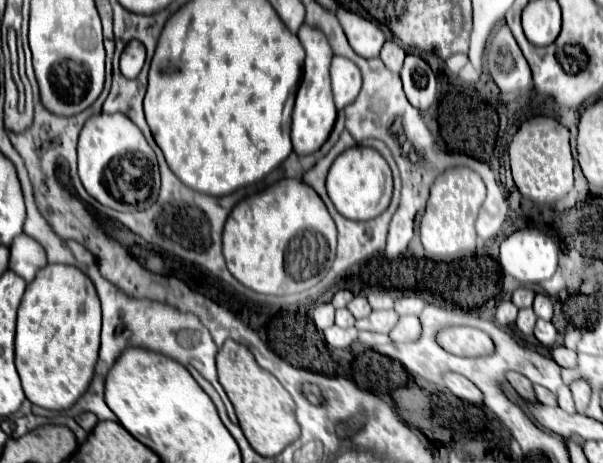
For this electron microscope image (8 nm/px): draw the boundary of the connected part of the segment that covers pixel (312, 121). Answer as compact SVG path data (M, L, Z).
M308 24L300 26L298 38L306 50L306 62L304 62L302 84L296 96L296 106L292 112L292 146L294 146L294 152L302 156L302 154L316 152L326 142L336 120L336 106L334 106L332 88L330 88L330 60L334 56L332 46L328 44L322 30L312 28Z

